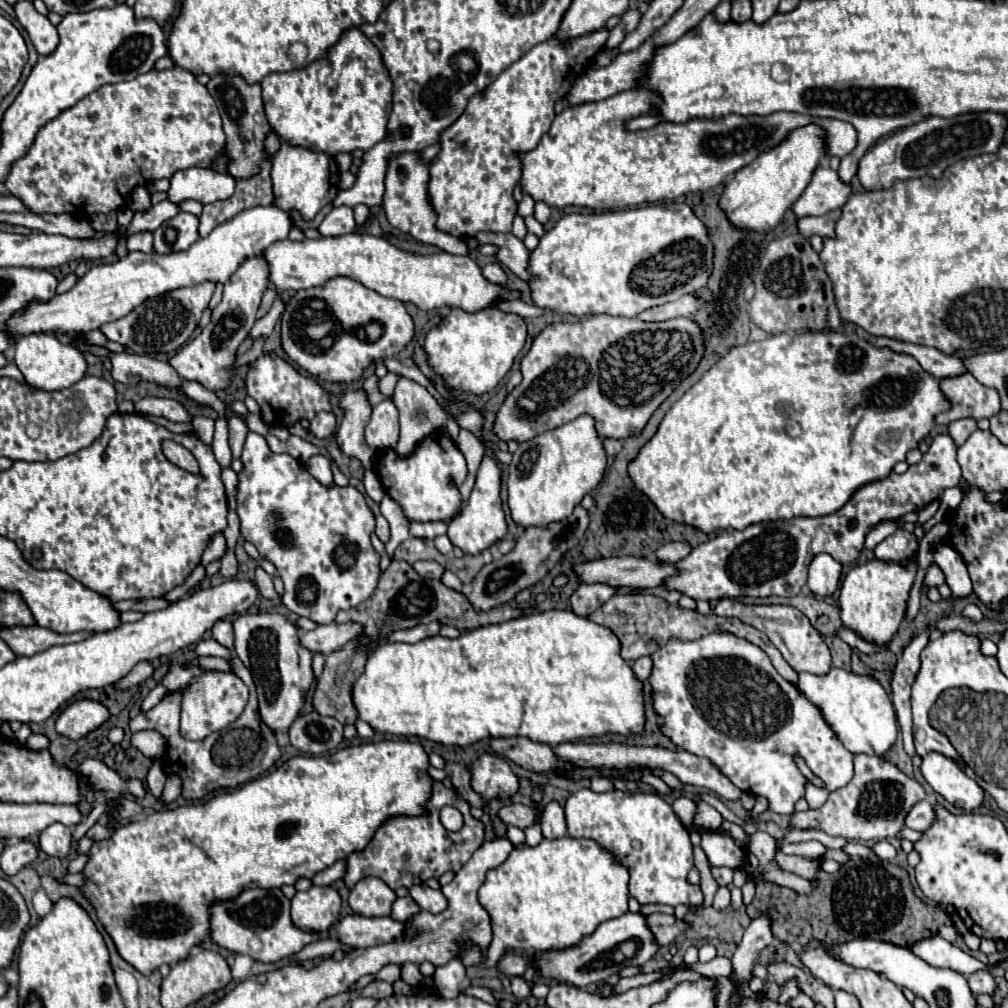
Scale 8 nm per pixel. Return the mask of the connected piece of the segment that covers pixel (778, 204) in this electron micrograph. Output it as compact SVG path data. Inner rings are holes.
M808 124L792 130L786 140L782 140L772 150L760 154L752 164L738 170L724 188L720 208L728 214L730 222L738 228L748 228L756 232L766 232L774 228L784 212L800 198L814 170L828 154L824 128L818 124Z

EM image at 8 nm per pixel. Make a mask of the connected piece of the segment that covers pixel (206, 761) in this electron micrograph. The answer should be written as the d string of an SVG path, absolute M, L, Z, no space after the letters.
M232 656L230 658L232 672L250 688L250 700L248 706L244 708L242 716L232 722L226 730L210 734L206 740L200 742L190 742L182 738L180 734L179 721L181 712L182 692L168 692L158 706L148 710L146 714L138 714L134 720L130 720L130 730L156 730L166 740L166 752L162 758L164 772L176 774L182 780L182 798L184 800L200 800L210 792L222 790L222 788L238 788L244 782L254 780L260 776L260 772L268 770L274 762L280 760L280 748L276 742L276 734L260 722L258 714L258 700L256 700L256 690L254 682L250 676L250 670L240 662L240 658Z

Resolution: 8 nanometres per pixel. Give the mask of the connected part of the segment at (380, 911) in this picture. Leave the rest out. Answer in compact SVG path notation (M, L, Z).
M362 878L352 890L348 904L356 914L362 916L388 916L390 906L396 900L392 888L388 888L380 878Z

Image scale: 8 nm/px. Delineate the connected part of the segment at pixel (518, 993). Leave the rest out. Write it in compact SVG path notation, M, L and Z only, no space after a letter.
M522 976L510 978L510 988L512 988L512 994L514 994L518 1000L524 1000L526 996L530 996L530 984L528 984Z

